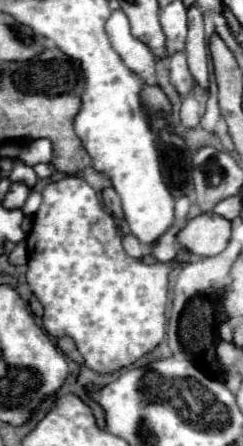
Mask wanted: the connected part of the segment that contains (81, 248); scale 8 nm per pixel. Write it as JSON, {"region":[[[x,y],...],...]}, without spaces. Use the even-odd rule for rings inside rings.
{"region":[[[66,176],[44,188],[42,204],[26,236],[26,244],[30,246],[30,274],[26,274],[26,280],[44,306],[44,330],[52,338],[72,338],[86,366],[98,374],[114,374],[132,366],[138,358],[150,354],[164,338],[168,274],[174,266],[172,262],[158,262],[158,266],[138,262],[124,252],[122,240],[124,230],[116,226],[114,216],[102,208],[96,192],[78,176]]]}

